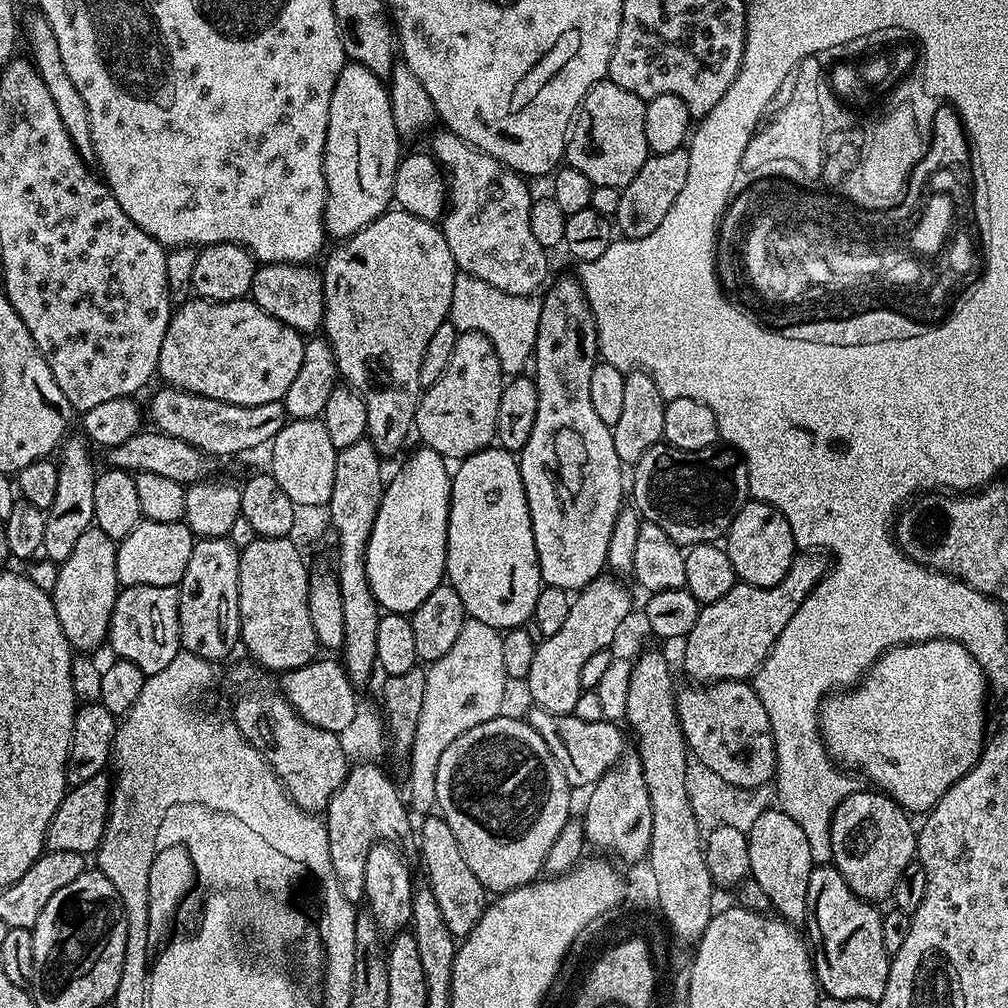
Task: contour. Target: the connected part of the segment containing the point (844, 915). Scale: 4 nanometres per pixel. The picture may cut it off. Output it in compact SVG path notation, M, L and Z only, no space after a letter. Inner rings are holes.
M816 866L813 867L810 874L810 890L808 891L808 919L806 921L807 939L810 941L810 951L812 953L812 962L816 970L816 983L822 989L823 995L833 996L834 998L866 998L879 1002L882 994L886 990L886 982L888 981L888 966L890 963L890 954L886 950L886 946L882 946L882 912L875 903L858 898L858 894L854 894L854 890L850 890L850 886L846 886L846 878L842 878L842 874L834 866Z

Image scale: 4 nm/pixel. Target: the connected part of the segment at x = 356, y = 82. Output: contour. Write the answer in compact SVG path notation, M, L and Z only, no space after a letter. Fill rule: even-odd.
M345 63L344 69L338 74L338 82L334 82L334 94L330 94L330 122L326 126L326 146L324 147L324 173L326 174L326 206L324 207L324 230L333 241L343 242L358 230L365 228L370 222L374 222L382 213L389 211L393 203L392 187L394 186L394 174L402 155L400 149L402 137L396 132L394 117L391 113L391 98L389 89L381 77L375 76L366 66Z

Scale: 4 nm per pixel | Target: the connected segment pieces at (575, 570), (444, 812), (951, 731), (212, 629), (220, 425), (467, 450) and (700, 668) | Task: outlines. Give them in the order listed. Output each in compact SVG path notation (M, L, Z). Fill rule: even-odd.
M579 279L554 280L547 285L540 300L534 353L538 415L534 418L534 430L530 430L530 438L518 454L518 459L526 502L530 506L541 581L549 588L560 588L563 592L575 594L605 571L610 534L614 531L614 522L621 508L626 504L626 472L618 458L618 450L614 450L612 429L602 422L602 418L598 418L590 398L590 374L598 363L596 319L592 307Z
M501 714L482 726L466 730L438 758L436 808L454 830L466 866L474 870L474 878L492 894L509 892L523 884L531 884L541 875L546 854L554 846L554 838L562 834L562 826L573 815L573 789L566 782L558 762L550 754L546 742L528 724L527 719L515 720Z
M956 640L900 644L883 652L859 684L825 699L820 706L820 739L833 761L857 773L865 772L876 783L873 785L905 812L926 814L958 778L976 765L984 751L984 699L987 696L990 689L984 668L978 666L970 650Z
M228 538L197 539L192 546L190 562L186 562L181 578L180 646L190 654L209 662L224 660L240 644L240 607L238 606L238 566L240 549Z
M160 386L160 389L152 396L148 408L146 404L146 416L153 420L155 431L165 432L167 436L180 438L190 446L194 446L198 451L205 452L210 458L216 456L236 456L239 452L248 452L251 448L260 448L271 445L272 439L282 430L286 422L286 413L281 401L262 402L258 406L238 406L230 402L222 402L214 398L199 396L193 392L184 392L180 388L169 388Z
M481 332L459 333L454 342L454 354L450 354L450 362L446 362L446 370L442 370L442 378L423 389L420 405L416 407L414 432L417 437L420 435L419 443L449 462L459 462L470 454L493 447L498 422L498 401L502 399L505 383L506 373L498 362L498 354L494 354L490 338Z
M800 550L793 556L790 570L786 570L786 578L782 578L782 582L765 588L737 582L729 592L722 594L722 598L718 598L718 602L703 605L694 626L688 631L688 635L683 641L683 644L685 643L684 672L692 679L689 681L700 686L707 686L718 680L747 681L772 652L778 634L782 634L782 630L786 630L786 622L790 622L790 618L794 618L798 606L802 606L802 602L824 581L824 577L828 575L829 571L830 560L823 551Z

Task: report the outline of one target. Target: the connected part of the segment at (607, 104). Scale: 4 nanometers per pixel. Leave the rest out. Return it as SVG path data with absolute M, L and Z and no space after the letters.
M603 79L590 89L586 98L580 104L580 110L574 117L574 123L568 134L566 145L567 167L586 174L594 186L614 186L624 188L642 170L642 162L649 158L648 143L646 142L646 114L645 101L630 94L630 90L622 90L610 79Z

